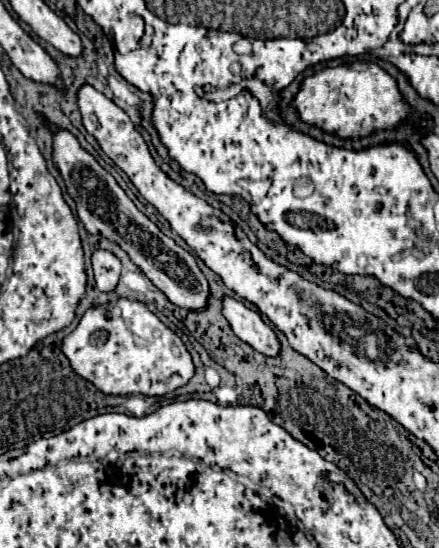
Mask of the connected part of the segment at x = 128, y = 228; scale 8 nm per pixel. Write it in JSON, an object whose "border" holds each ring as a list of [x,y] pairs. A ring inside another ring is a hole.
{"border":[[[38,113],[42,119],[42,125],[52,131],[52,161],[56,169],[60,171],[68,195],[76,203],[76,213],[80,221],[84,223],[86,231],[90,235],[104,235],[108,241],[118,243],[130,257],[130,261],[178,307],[202,311],[208,305],[208,281],[204,273],[198,269],[196,259],[186,249],[178,247],[174,239],[166,237],[138,207],[132,203],[132,199],[124,193],[124,189],[116,183],[116,179],[100,167],[100,163],[80,147],[78,139],[66,131],[48,121],[44,115]]]}

